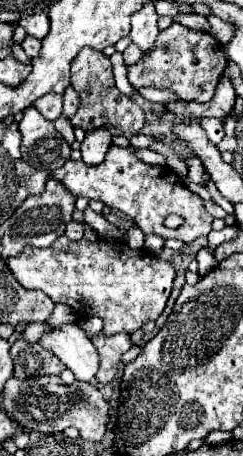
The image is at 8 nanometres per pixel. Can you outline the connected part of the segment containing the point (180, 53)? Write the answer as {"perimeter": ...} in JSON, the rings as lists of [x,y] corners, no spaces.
{"perimeter":[[[178,22],[162,30],[146,58],[128,68],[128,80],[134,88],[168,88],[182,100],[210,102],[226,68],[222,44],[208,32],[190,30]]]}

